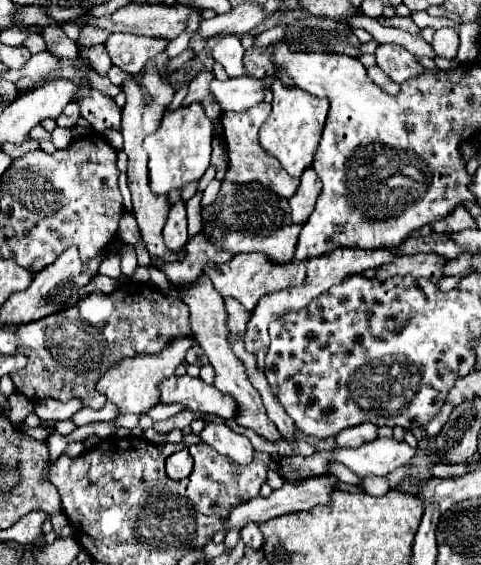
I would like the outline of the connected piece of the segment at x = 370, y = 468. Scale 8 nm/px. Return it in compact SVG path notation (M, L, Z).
M377 438L359 448L333 448L333 460L351 468L359 478L387 476L413 456L415 448L395 438Z

